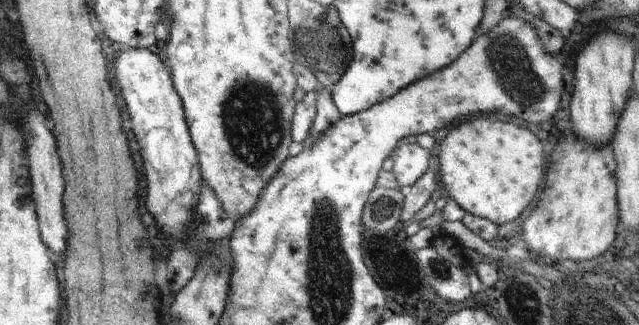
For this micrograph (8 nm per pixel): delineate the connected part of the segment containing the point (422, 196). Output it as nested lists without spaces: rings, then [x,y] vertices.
[[[431,158],[431,166],[427,172],[403,193],[404,203],[401,211],[401,227],[412,222],[415,214],[429,202],[431,194],[435,192],[438,182],[438,170],[436,158]]]

